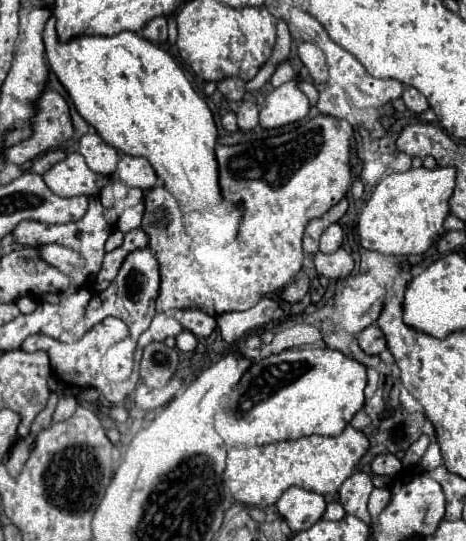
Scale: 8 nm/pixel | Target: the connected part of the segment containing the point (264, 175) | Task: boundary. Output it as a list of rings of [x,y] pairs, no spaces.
[[[51,16],[43,30],[47,62],[71,96],[77,112],[91,126],[95,126],[99,136],[109,146],[121,150],[123,154],[147,158],[159,180],[165,182],[165,186],[157,184],[145,196],[145,216],[141,226],[149,234],[149,250],[161,266],[157,312],[191,308],[203,310],[209,316],[219,316],[229,310],[247,310],[263,296],[273,294],[293,282],[303,264],[301,238],[307,222],[323,216],[331,206],[335,206],[353,182],[349,166],[349,138],[353,134],[351,124],[321,114],[285,128],[279,136],[235,146],[217,146],[215,152],[217,128],[213,114],[165,50],[135,32],[119,32],[115,36],[75,36],[69,42],[61,42],[55,32],[55,18]]]

